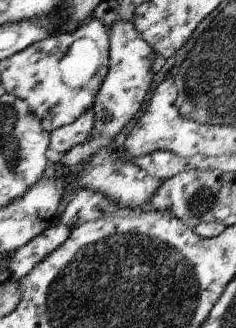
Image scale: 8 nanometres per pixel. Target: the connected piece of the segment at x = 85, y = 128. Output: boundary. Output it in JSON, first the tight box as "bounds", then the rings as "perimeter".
{"bounds":[45,105,94,163],"perimeter":[[[92,105],[85,110],[73,123],[58,127],[56,130],[48,132],[48,149],[45,155],[49,163],[57,162],[67,150],[74,145],[86,142],[90,138],[90,133],[94,124]]]}

